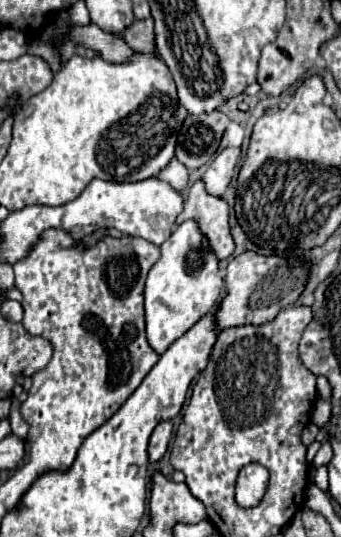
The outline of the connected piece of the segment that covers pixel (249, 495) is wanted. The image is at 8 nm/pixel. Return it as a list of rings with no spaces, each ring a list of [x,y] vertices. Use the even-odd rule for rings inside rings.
[[[249,464],[239,472],[235,486],[235,500],[241,508],[259,506],[265,490],[269,486],[269,472],[261,464]]]

